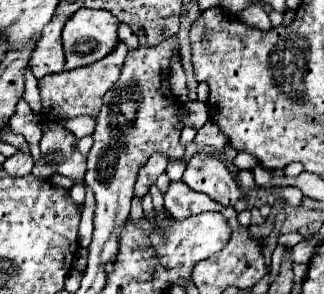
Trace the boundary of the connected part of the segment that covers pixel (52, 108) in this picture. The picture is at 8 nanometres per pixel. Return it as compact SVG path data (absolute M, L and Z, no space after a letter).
M118 43L118 47L114 47L114 51L106 59L100 59L98 63L92 63L90 67L78 67L74 71L62 71L62 73L42 77L38 87L40 87L42 107L44 107L42 111L44 121L58 121L58 119L76 117L76 115L96 117L102 107L104 93L110 91L120 77L126 53L128 53L128 47L124 43Z

